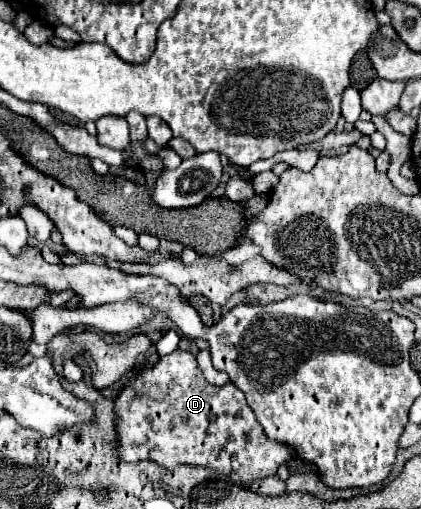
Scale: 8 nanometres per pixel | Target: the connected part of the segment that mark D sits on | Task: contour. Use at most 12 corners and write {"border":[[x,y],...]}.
{"border":[[180,348],[116,398],[118,454],[248,486],[294,456]]}

